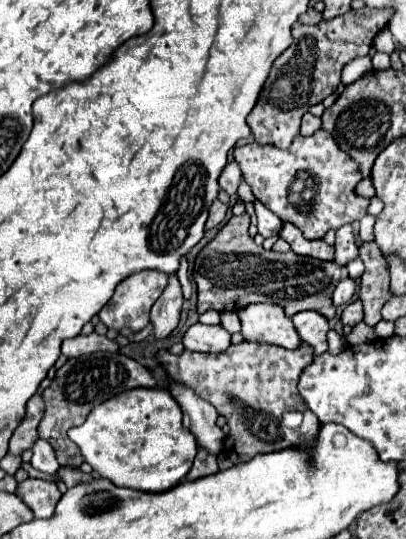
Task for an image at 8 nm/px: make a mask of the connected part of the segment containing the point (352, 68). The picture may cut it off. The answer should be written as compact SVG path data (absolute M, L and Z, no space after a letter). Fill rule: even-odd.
M370 55L358 57L358 59L350 61L350 63L344 67L344 71L342 71L342 83L344 83L344 85L354 83L354 81L360 79L362 75L366 75L370 69L372 69L372 57L370 57Z

